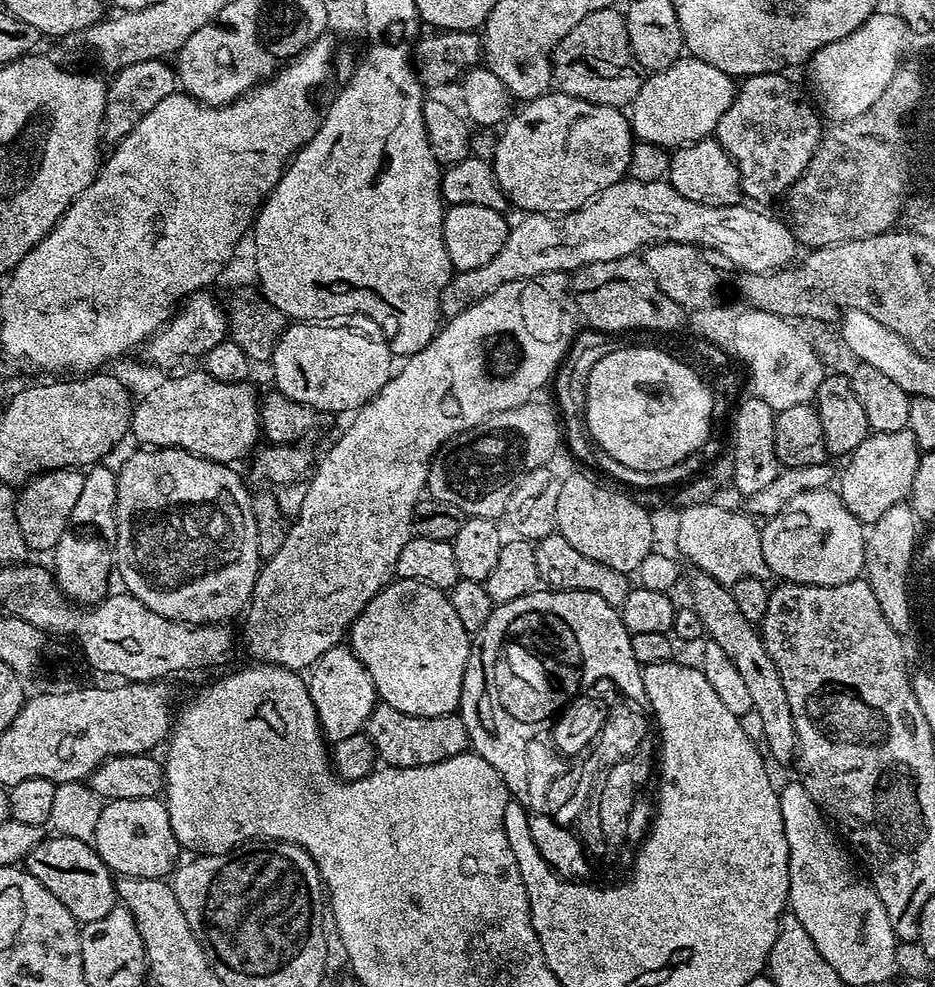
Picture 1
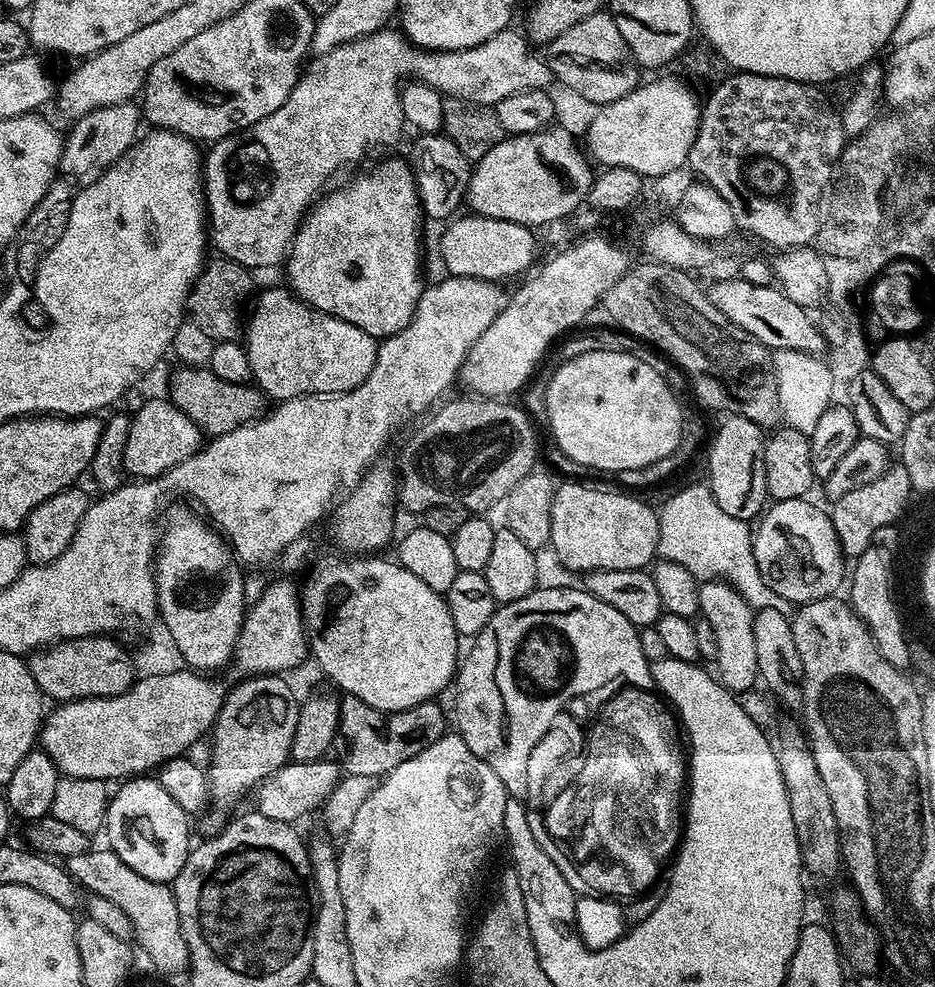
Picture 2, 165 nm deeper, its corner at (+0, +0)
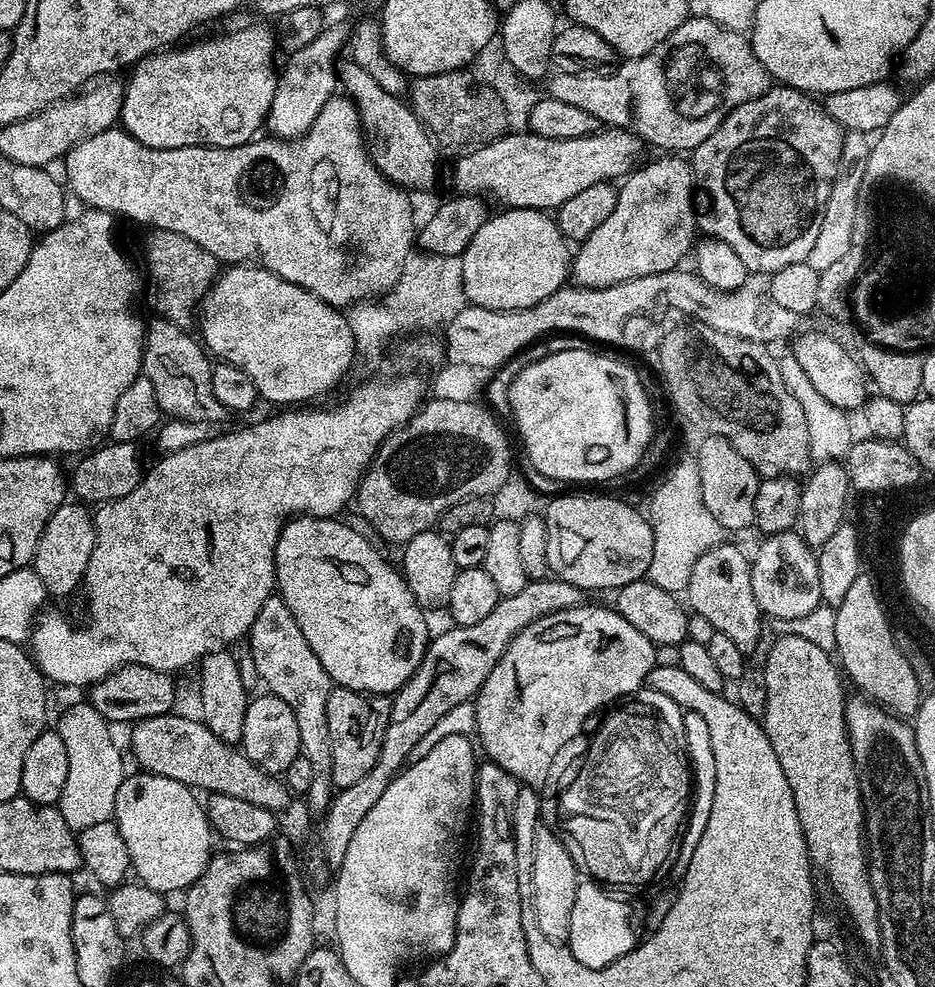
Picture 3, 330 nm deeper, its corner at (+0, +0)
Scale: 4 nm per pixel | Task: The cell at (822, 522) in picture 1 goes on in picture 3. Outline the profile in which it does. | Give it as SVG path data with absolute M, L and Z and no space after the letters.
M799 531L773 532L763 537L756 557L751 557L754 598L761 613L772 620L802 618L822 601L818 586L816 552L804 541Z

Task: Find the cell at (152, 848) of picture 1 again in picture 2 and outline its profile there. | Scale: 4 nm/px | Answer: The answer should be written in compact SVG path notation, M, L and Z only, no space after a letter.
M141 774L125 779L117 788L120 789L117 792L115 789L111 793L106 821L106 833L108 832L108 840L112 843L109 844L111 851L116 852L118 858L122 858L122 862L126 862L126 866L130 866L130 870L138 870L138 874L142 874L142 878L150 878L154 882L163 884L175 880L182 870L182 866L186 866L186 858L194 844L192 832L188 829L189 813L184 812L182 806L178 806L178 802L174 802L174 798L170 798L166 786L162 786L159 779L153 778L151 775Z

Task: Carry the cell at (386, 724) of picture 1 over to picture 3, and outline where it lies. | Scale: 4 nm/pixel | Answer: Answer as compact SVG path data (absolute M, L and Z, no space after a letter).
M333 687L330 698L326 698L326 722L330 726L330 750L332 751L332 783L337 789L354 786L362 774L366 774L378 762L382 738L386 734L391 703L383 696L355 692L349 688Z

